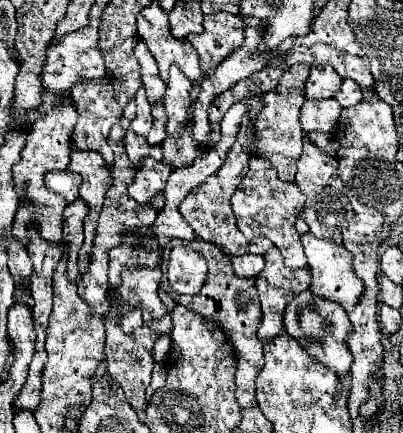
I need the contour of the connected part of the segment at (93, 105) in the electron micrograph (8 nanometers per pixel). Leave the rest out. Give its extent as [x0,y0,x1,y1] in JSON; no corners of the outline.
[69,77,123,165]

